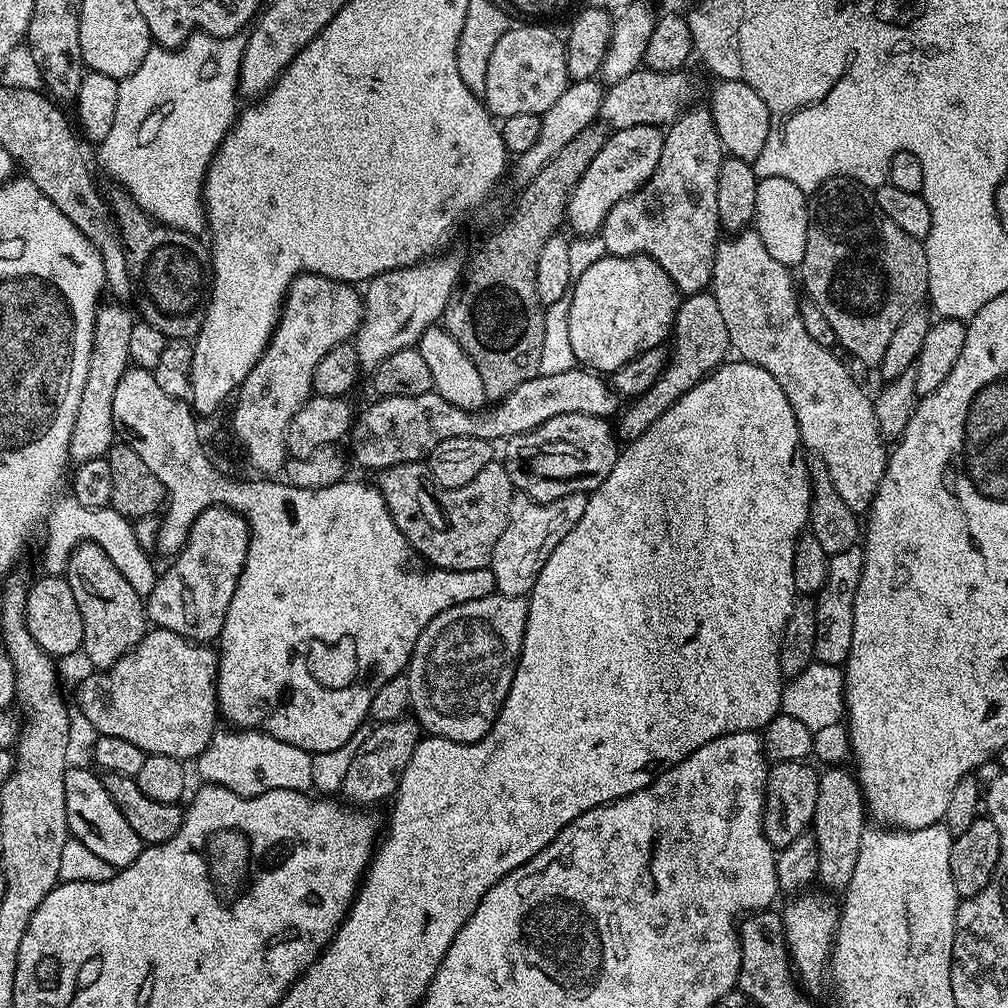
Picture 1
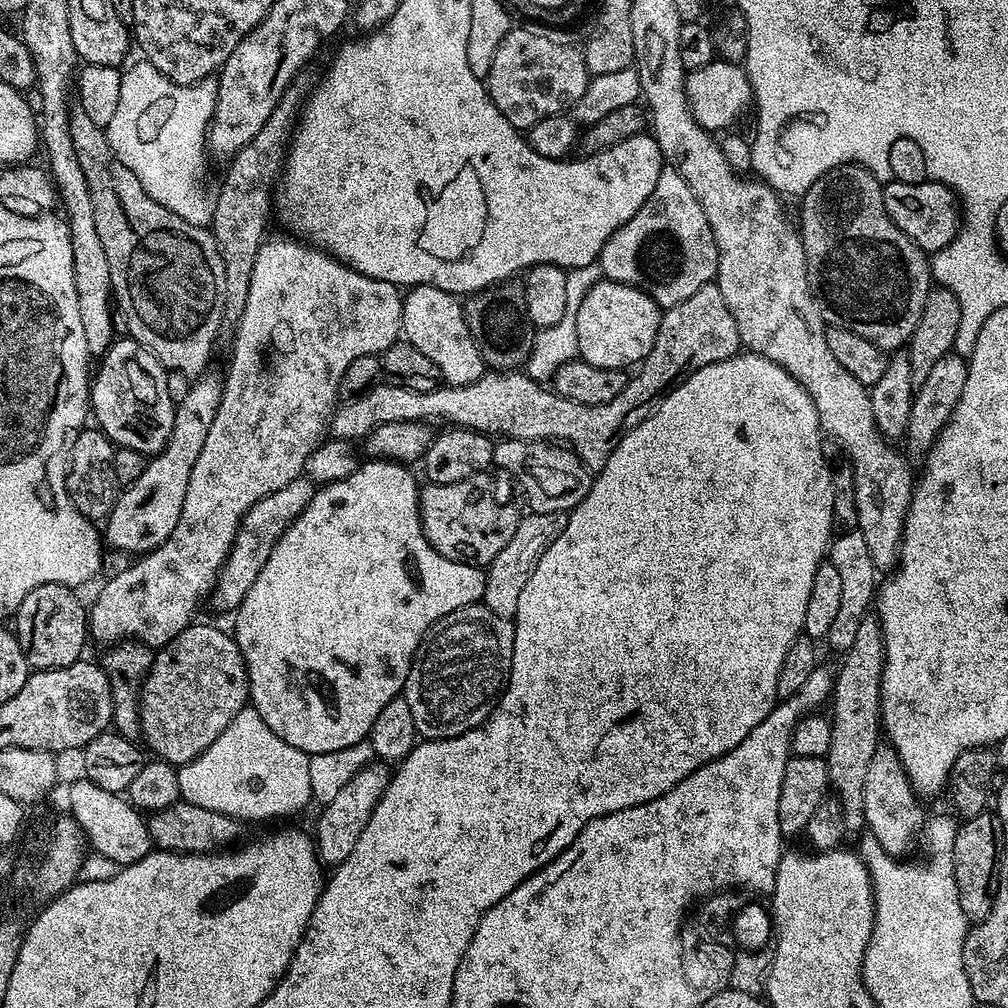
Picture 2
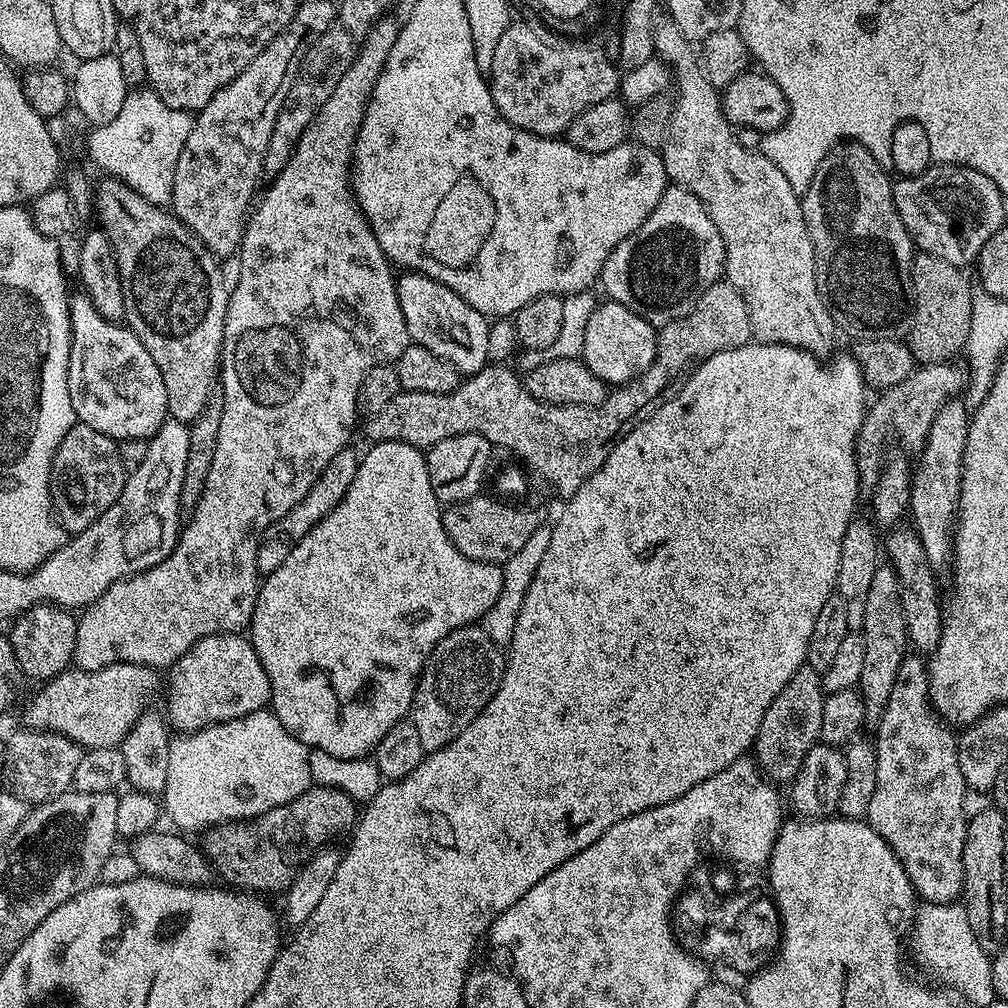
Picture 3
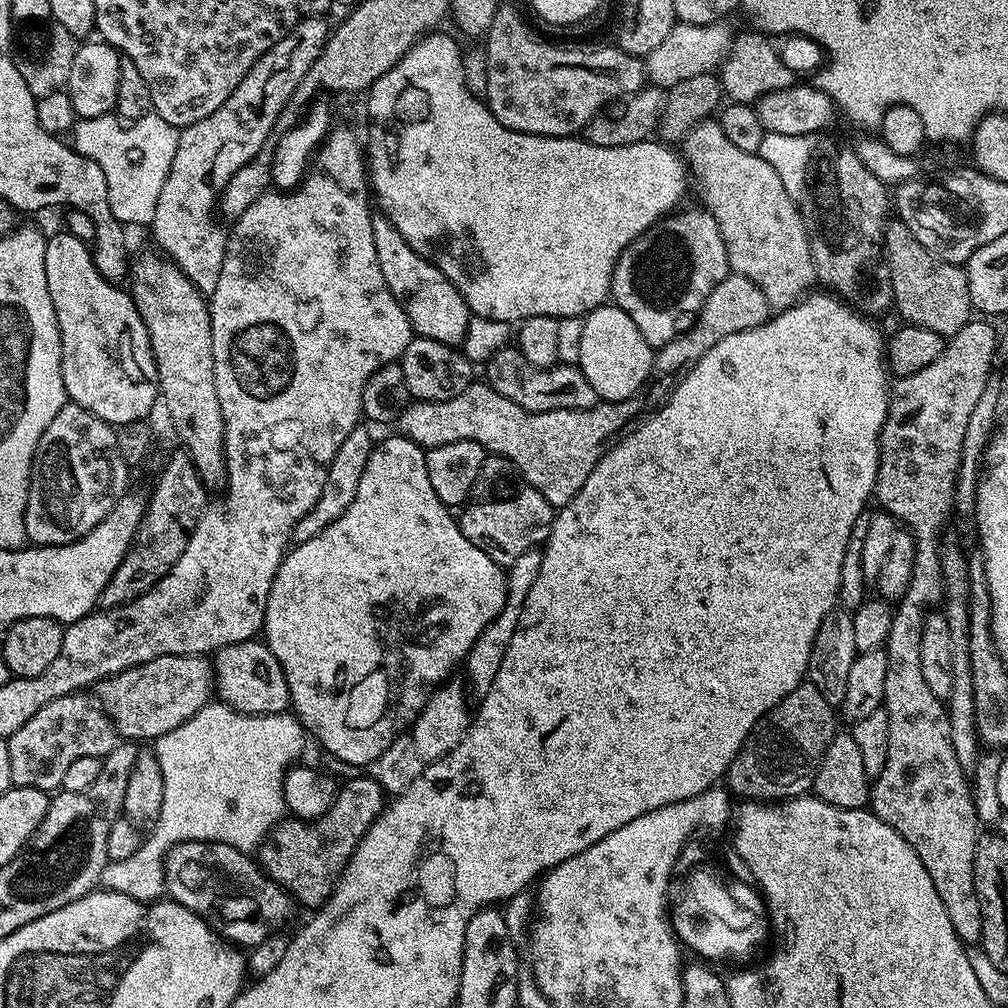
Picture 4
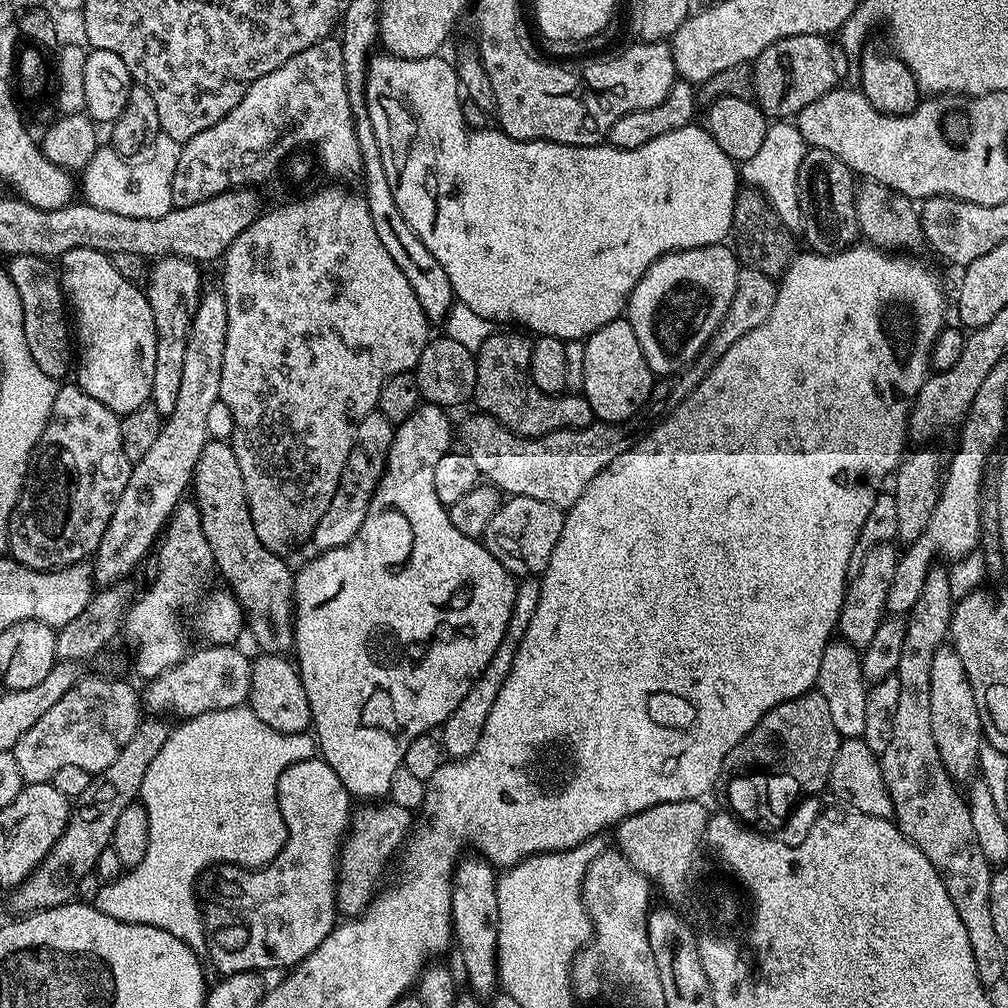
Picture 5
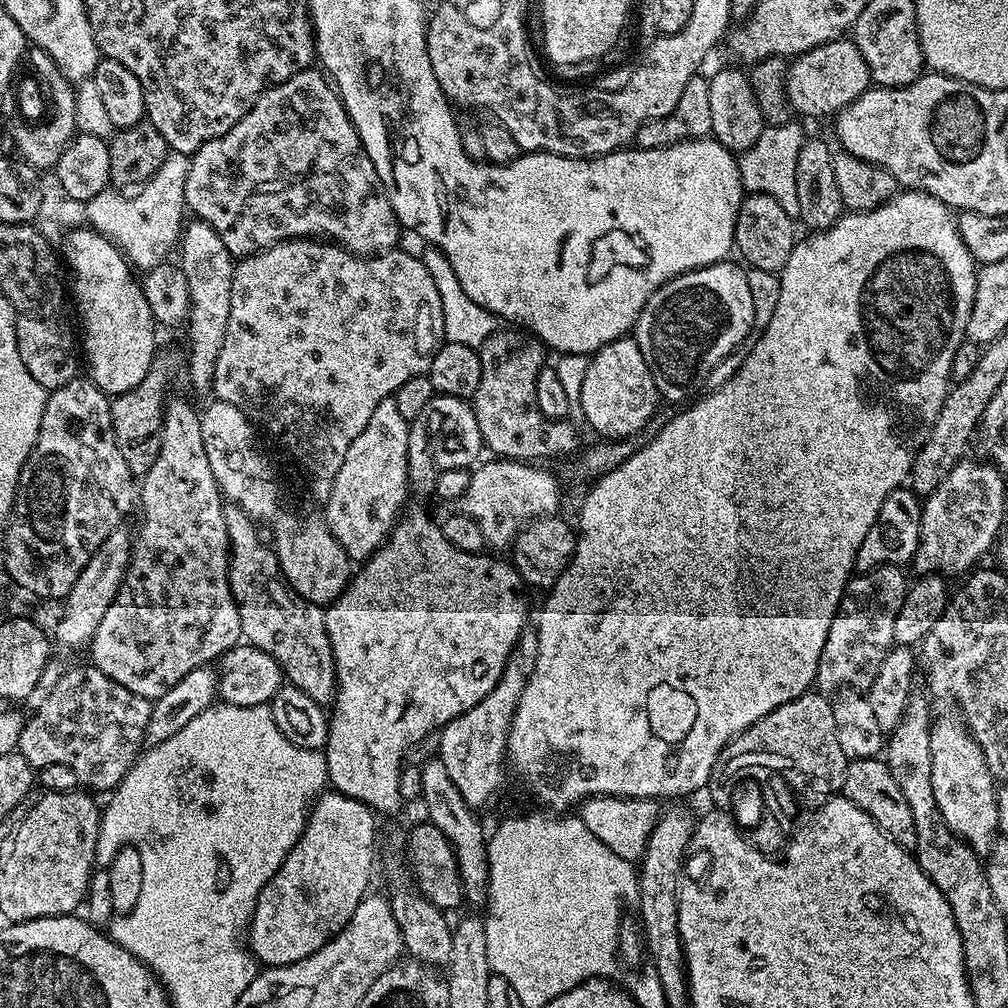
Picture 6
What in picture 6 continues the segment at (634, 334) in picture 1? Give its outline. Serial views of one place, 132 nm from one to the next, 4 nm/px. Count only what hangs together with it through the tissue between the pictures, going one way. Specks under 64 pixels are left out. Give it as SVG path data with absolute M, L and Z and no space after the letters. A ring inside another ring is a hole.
M631 335L619 336L614 342L602 346L591 353L586 370L586 379L582 382L582 398L578 412L584 415L584 420L597 432L597 437L604 440L626 440L636 436L650 422L650 418L658 411L662 397L654 386L654 378L650 374L650 366L646 366L646 358L642 358L642 350L638 350L638 342Z

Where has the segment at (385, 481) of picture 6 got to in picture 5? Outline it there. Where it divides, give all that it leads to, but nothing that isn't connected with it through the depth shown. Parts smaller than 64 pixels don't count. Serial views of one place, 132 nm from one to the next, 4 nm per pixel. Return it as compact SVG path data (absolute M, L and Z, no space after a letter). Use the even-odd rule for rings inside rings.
M379 410L366 414L366 418L362 418L362 422L358 422L352 453L342 470L342 478L338 482L334 502L330 502L330 510L326 510L326 514L322 514L322 522L318 522L316 532L312 535L311 543L313 545L320 544L321 549L337 548L340 544L348 544L356 537L362 522L366 522L370 502L374 498L381 478L384 477L384 467L395 437L394 425Z

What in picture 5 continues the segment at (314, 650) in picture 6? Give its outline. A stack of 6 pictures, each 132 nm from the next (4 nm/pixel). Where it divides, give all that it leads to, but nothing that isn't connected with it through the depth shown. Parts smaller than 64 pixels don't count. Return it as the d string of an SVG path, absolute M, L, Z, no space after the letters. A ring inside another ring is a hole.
M209 439L202 454L198 454L190 492L200 511L202 534L206 534L206 542L210 542L215 571L224 575L228 583L225 585L244 607L247 631L252 631L259 651L264 654L287 653L294 644L294 572L288 569L283 555L262 546L258 530L254 530L242 470L238 470L238 458L234 458L231 443Z

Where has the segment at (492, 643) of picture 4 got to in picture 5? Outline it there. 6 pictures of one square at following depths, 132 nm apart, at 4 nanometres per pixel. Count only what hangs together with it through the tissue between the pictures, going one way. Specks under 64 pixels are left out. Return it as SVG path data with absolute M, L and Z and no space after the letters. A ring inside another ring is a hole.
M524 578L517 583L514 610L510 614L506 634L502 638L498 650L494 650L494 658L490 658L486 670L482 670L482 674L472 683L466 698L462 698L462 702L458 702L458 710L454 710L454 714L450 714L450 718L446 718L446 722L439 729L438 739L443 751L449 757L469 756L474 750L474 746L478 746L478 738L482 738L482 726L486 726L486 717L490 715L490 709L493 708L498 693L502 691L502 685L505 684L506 678L510 678L510 670L514 666L514 654L518 654L518 646L526 634L526 626L530 626L530 618L534 618L534 610L538 610L539 597L539 579Z

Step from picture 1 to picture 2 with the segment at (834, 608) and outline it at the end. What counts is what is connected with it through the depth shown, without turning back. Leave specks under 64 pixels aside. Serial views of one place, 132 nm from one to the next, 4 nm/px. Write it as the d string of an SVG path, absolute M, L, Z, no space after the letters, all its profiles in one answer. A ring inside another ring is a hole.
M844 530L831 541L827 559L838 570L842 581L842 602L838 606L838 615L826 637L826 644L842 654L850 650L854 638L858 634L858 626L862 626L865 616L869 615L878 591L878 573L870 558L870 549L866 546L866 538L858 530Z

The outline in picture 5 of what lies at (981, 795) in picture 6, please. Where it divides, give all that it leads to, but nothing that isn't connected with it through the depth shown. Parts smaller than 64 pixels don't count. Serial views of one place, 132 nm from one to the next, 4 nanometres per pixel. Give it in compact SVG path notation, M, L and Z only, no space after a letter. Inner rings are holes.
M951 646L936 651L934 663L930 665L930 727L934 730L934 742L938 742L938 754L942 754L942 762L953 780L971 781L978 772L984 731L966 666L962 666L962 658L958 658Z

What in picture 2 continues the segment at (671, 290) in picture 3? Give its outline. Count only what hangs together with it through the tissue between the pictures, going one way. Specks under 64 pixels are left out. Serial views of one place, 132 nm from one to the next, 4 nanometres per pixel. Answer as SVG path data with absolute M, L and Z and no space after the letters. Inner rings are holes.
M665 166L662 169L658 174L658 182L654 182L650 198L646 198L646 202L640 207L638 214L630 218L630 222L626 222L605 242L598 263L606 280L647 286L648 295L661 309L672 308L678 302L686 302L686 298L690 298L694 290L715 281L718 246L714 242L712 227L710 222L706 222L706 210L702 210L694 190L690 190L686 178L682 178L682 174L675 167Z

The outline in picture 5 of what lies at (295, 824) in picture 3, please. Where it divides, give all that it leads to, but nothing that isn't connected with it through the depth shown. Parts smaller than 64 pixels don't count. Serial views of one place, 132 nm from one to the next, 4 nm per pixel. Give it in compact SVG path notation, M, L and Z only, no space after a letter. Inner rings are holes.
M368 802L365 808L357 807L352 813L348 835L340 845L340 854L336 865L336 910L341 917L351 918L360 916L368 909L368 904L381 887L380 879L388 868L388 863L403 849L413 827L413 809L398 806L391 802Z

